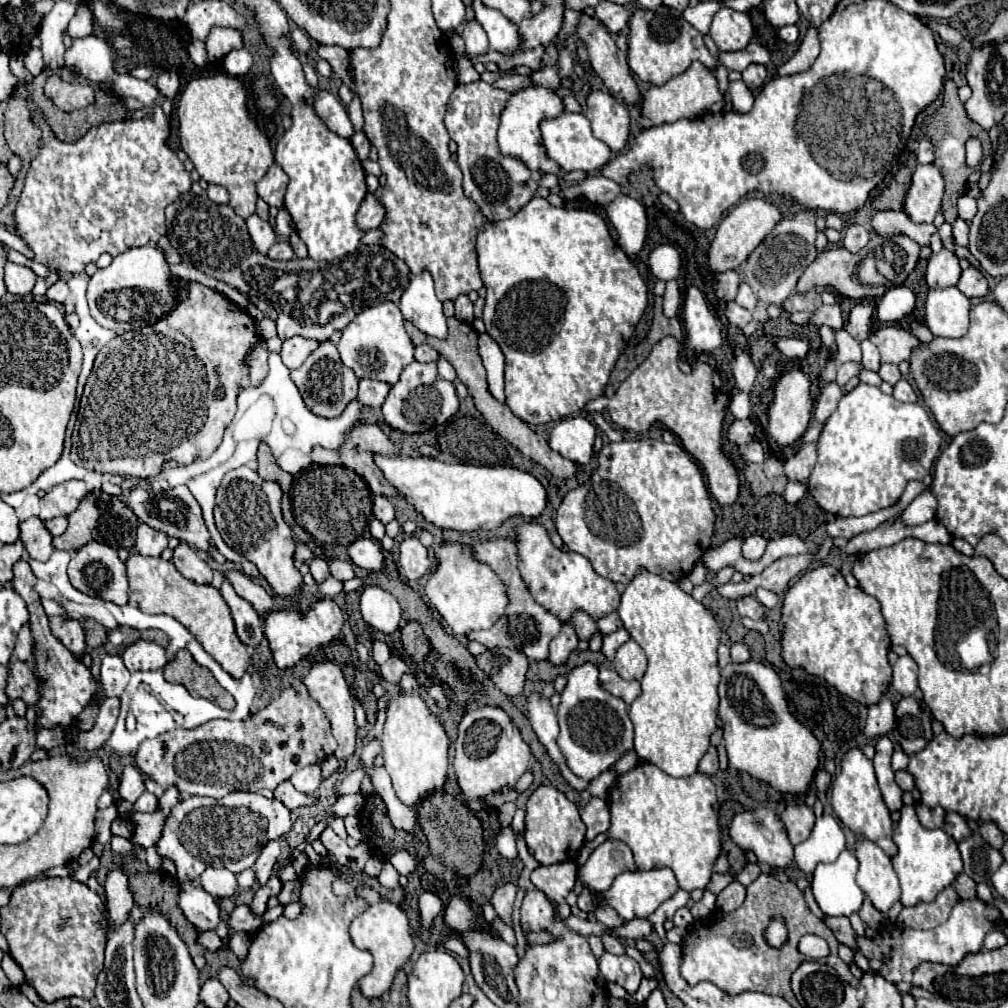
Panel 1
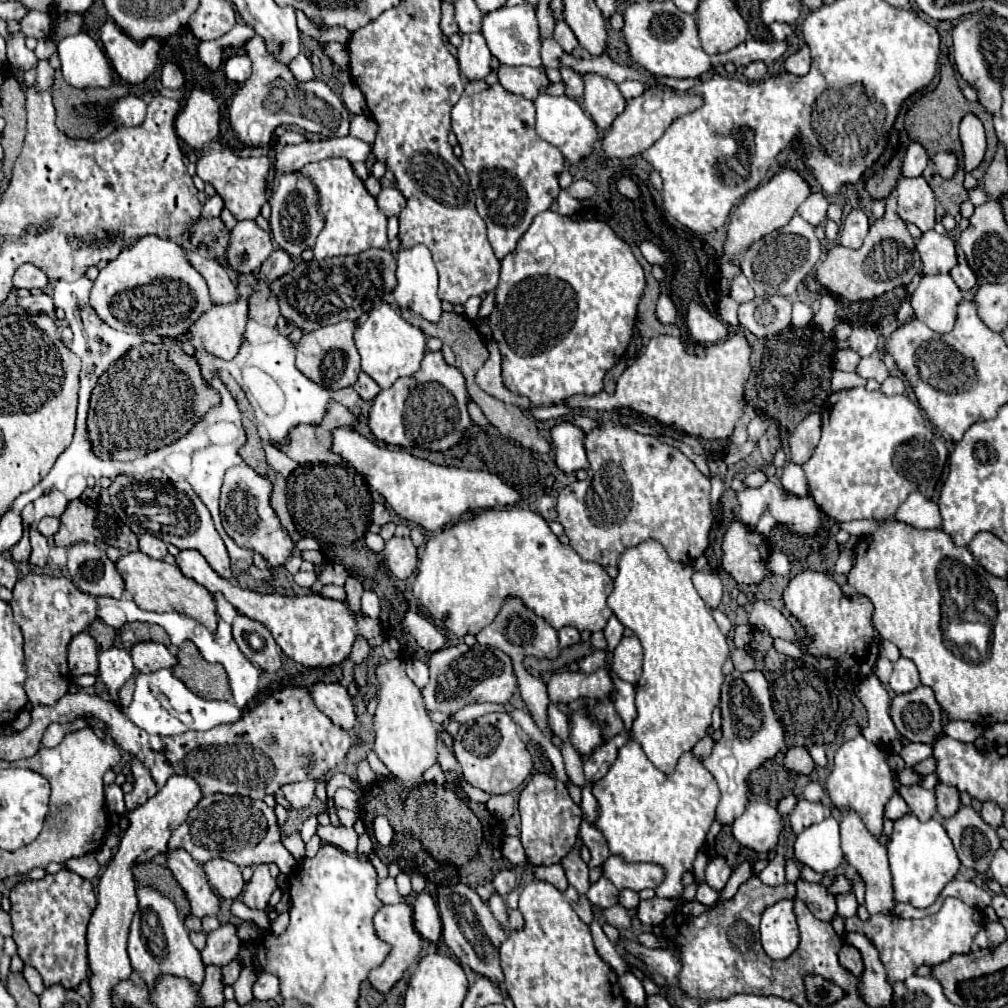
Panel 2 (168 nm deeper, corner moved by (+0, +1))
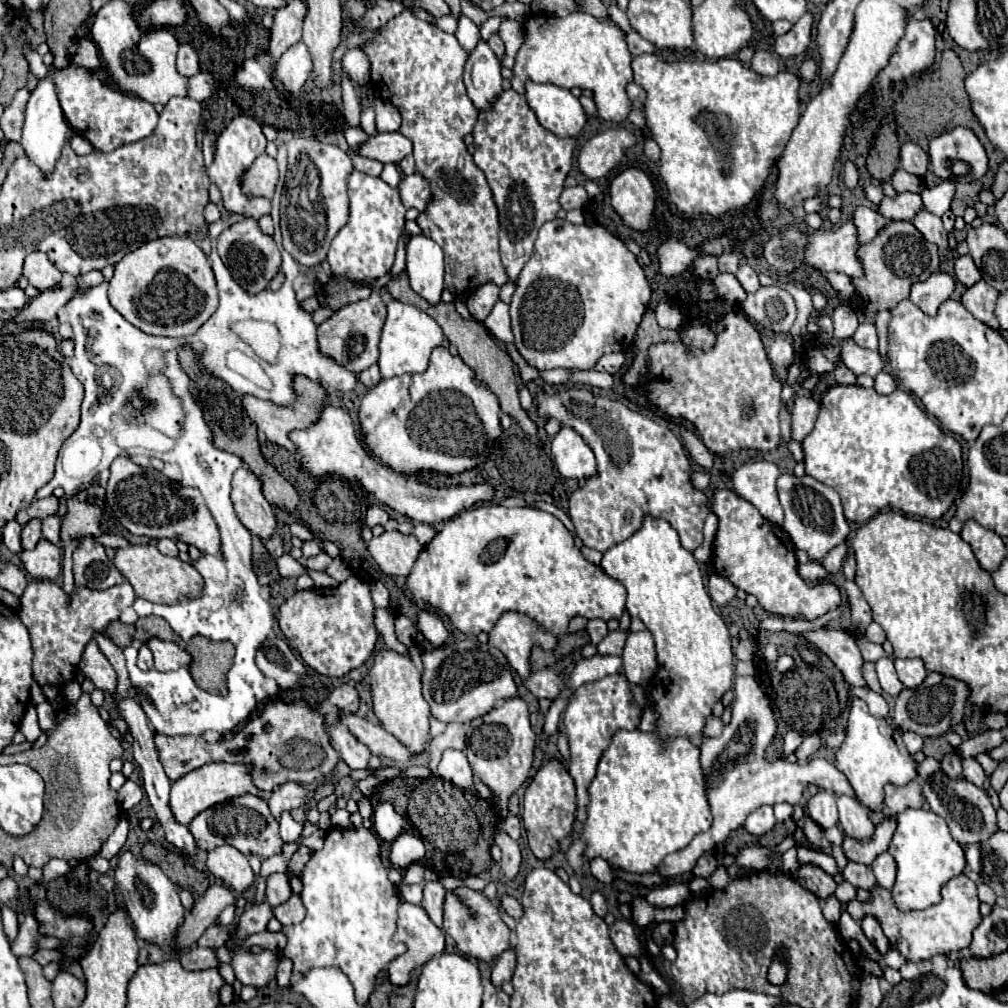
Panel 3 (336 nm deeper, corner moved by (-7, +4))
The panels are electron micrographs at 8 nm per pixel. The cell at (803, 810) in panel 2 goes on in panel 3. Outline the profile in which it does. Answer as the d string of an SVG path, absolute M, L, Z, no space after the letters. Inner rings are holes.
M819 789L817 795L813 795L807 803L807 813L813 821L817 821L823 829L829 829L837 825L837 805L835 805L835 793Z

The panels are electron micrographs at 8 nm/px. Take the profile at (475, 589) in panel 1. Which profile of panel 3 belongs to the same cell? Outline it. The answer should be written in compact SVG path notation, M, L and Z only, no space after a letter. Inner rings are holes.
M483 505L459 513L457 519L453 517L447 521L443 531L437 533L427 547L423 547L413 571L407 575L405 585L415 599L421 599L445 613L453 627L465 635L479 635L481 631L489 633L497 619L507 611L527 615L555 637L563 637L567 633L567 623L575 615L609 621L619 619L625 611L625 587L605 575L601 567L583 559L571 533L555 515L529 507ZM543 519L547 519L547 531L541 531L543 527L539 521Z

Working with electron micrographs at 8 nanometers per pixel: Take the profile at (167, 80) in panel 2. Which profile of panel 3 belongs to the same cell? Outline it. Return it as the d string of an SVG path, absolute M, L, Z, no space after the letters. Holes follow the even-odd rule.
M191 43L179 45L177 69L179 69L179 73L183 73L187 77L199 73L199 57L197 57L197 51L195 51L195 47Z

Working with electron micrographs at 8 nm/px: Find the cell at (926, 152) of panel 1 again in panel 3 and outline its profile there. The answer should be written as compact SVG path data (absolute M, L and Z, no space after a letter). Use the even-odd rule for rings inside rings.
M903 143L901 145L901 163L899 167L917 175L917 177L923 177L925 171L927 171L927 165L929 165L929 155L915 143Z

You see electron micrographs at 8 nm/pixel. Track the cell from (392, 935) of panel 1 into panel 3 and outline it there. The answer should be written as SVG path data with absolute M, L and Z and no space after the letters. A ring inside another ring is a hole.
M403 901L401 907L399 907L397 933L395 933L395 937L407 945L407 951L405 951L401 957L397 957L397 959L393 959L393 961L389 963L389 979L391 979L393 985L407 985L409 979L411 979L411 971L413 971L415 967L423 965L423 963L429 961L433 955L443 953L443 949L445 949L445 933L443 933L443 929L439 929L439 927L427 917L427 913L425 913L423 907L411 905L411 903L405 903L405 901Z

